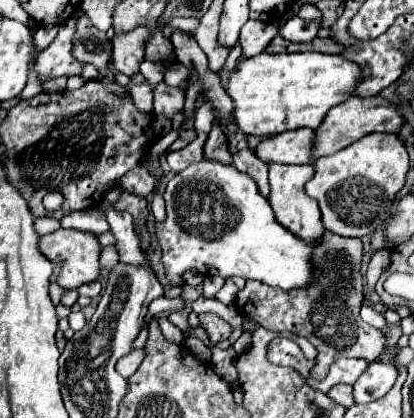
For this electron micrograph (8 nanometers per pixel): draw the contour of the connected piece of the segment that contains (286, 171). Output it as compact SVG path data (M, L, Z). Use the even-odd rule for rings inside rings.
M269 163L269 203L273 207L275 219L287 227L291 233L301 237L307 243L313 243L321 237L323 225L321 225L321 213L317 207L317 201L307 197L305 183L313 177L313 165L285 165L285 163Z

